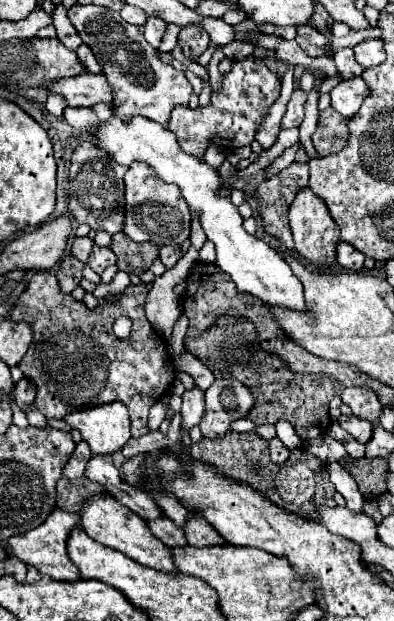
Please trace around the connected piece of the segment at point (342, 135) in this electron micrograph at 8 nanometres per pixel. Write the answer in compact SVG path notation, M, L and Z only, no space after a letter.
M331 106L320 112L312 143L318 155L326 157L338 153L346 145L349 136L348 119L336 112Z

